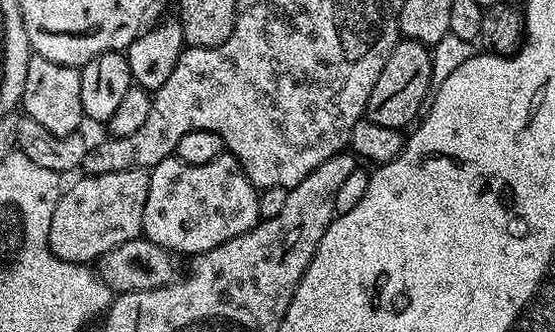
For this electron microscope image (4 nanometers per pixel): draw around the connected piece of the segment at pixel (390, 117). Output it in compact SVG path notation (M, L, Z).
M399 39L392 54L388 54L388 62L384 62L380 78L376 78L376 86L372 86L372 94L368 94L365 119L399 130L405 129L405 124L415 123L420 113L420 102L424 102L424 94L431 92L434 84L430 53L427 45L415 40Z

